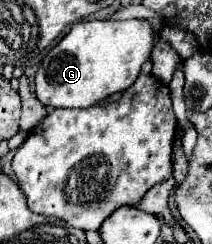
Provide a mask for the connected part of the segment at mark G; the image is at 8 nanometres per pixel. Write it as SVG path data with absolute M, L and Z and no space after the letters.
M82 20L44 56L36 72L36 98L48 108L88 108L106 96L126 90L140 74L140 66L150 60L158 32L150 20Z

